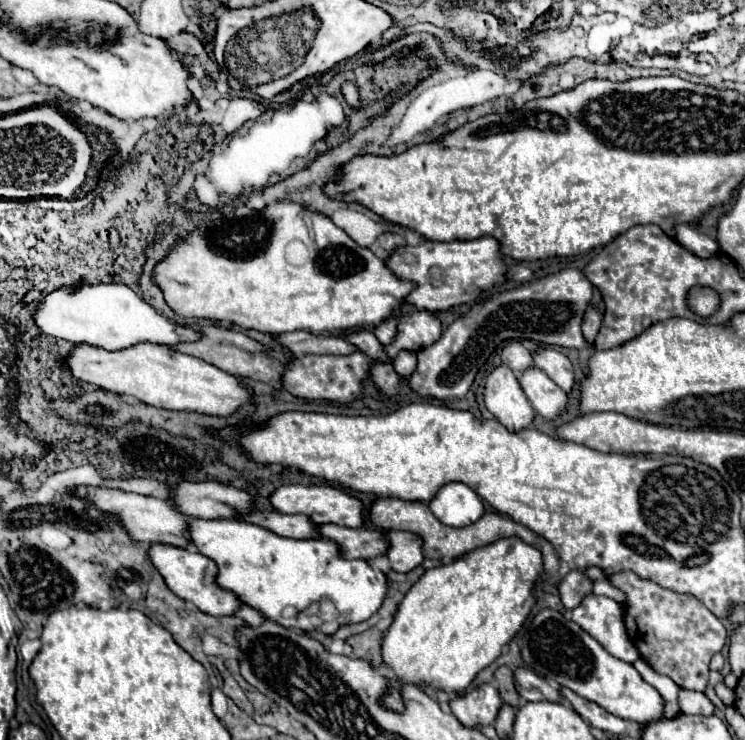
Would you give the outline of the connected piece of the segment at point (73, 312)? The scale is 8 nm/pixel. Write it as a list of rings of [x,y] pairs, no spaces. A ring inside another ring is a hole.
[[[122,283],[62,285],[42,297],[32,313],[32,319],[46,335],[66,339],[70,343],[100,345],[104,349],[124,349],[140,341],[176,345],[182,341],[196,341],[200,337],[196,331],[168,321]]]

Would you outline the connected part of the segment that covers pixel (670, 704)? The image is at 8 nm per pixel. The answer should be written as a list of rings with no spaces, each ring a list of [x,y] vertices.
[[[638,659],[638,661],[634,663],[634,667],[636,667],[636,671],[646,679],[646,683],[650,683],[652,687],[656,687],[656,691],[662,695],[662,699],[664,699],[664,703],[666,703],[664,717],[672,719],[672,717],[680,715],[678,701],[676,701],[680,687],[678,687],[670,677],[656,673],[656,671],[654,671],[654,669],[644,661],[644,659]]]

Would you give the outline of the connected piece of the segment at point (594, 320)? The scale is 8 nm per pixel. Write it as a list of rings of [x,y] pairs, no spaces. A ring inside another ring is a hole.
[[[590,303],[586,307],[584,321],[582,321],[582,333],[584,333],[588,343],[594,343],[594,337],[596,337],[598,329],[600,329],[600,323],[602,323],[602,313],[600,313],[600,309],[594,303]]]

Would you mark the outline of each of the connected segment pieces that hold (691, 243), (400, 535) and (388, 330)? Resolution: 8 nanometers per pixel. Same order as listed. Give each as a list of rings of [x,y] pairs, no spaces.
[[[680,223],[680,225],[674,225],[674,231],[676,231],[676,241],[680,241],[680,245],[684,245],[688,251],[696,253],[698,257],[710,257],[712,253],[718,253],[718,245],[714,239],[694,231],[690,225],[686,223]]]
[[[384,531],[384,539],[388,541],[386,557],[390,559],[390,567],[398,573],[408,573],[418,567],[424,557],[420,549],[420,537],[408,531]]]
[[[388,317],[386,321],[382,321],[378,327],[374,327],[374,335],[378,337],[380,343],[390,343],[396,335],[396,317]]]

